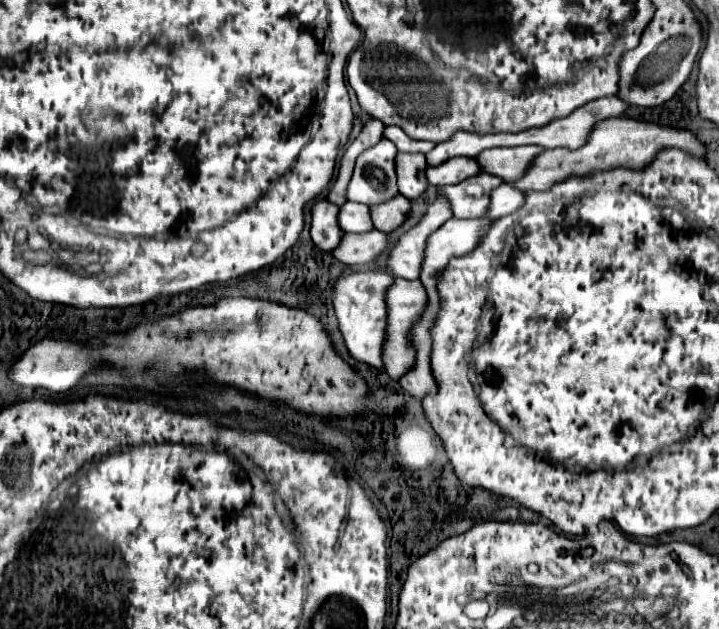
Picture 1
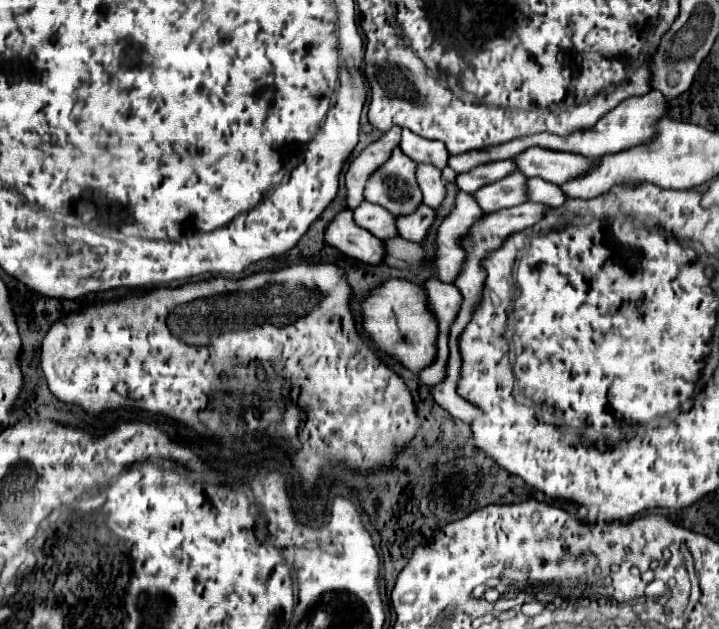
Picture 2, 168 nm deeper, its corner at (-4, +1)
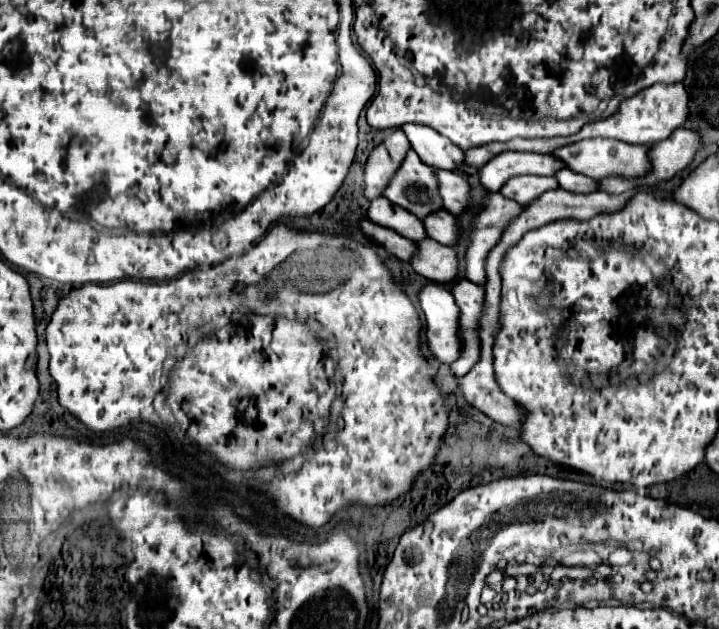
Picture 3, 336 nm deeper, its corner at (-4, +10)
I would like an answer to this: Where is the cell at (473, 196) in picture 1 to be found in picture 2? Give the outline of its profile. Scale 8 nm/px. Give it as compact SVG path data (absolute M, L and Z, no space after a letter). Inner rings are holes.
M512 171L508 177L480 187L472 197L484 213L520 205L526 201L526 177L520 171Z

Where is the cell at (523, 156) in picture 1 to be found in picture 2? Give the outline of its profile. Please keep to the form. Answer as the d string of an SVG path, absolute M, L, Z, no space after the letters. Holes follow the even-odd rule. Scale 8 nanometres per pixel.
M532 147L516 155L516 169L526 177L540 177L548 183L562 185L590 169L592 161L574 153L560 153L550 149Z

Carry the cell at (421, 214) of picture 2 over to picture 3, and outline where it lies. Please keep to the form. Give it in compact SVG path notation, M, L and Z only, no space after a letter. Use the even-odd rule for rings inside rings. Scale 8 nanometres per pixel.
M440 210L440 212L426 216L424 226L426 226L428 236L444 246L456 246L456 242L460 238L458 220L448 210Z

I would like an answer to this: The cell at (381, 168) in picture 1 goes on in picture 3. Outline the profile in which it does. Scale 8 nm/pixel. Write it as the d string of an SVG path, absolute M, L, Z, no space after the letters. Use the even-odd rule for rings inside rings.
M414 150L408 152L402 168L388 184L384 196L390 202L416 214L420 220L424 220L428 212L438 212L440 208L444 208L440 204L436 168L424 164Z

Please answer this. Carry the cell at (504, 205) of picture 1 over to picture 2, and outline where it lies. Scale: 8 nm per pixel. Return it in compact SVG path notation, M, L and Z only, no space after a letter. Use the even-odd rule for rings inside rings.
M538 177L528 179L528 201L532 203L542 203L546 207L560 207L564 203L566 195L560 191L558 185L554 183L546 183Z

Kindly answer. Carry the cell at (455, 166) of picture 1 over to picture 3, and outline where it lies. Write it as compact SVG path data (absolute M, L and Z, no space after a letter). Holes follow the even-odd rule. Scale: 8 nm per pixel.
M502 152L480 168L480 182L490 192L498 192L502 184L506 184L514 176L554 176L560 168L564 168L564 164L560 164L560 160L556 160L556 156L552 154Z

